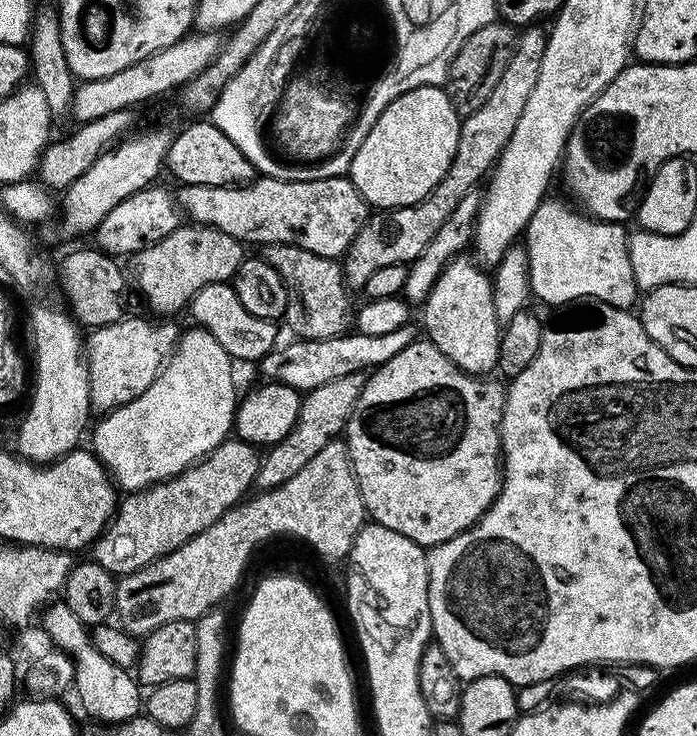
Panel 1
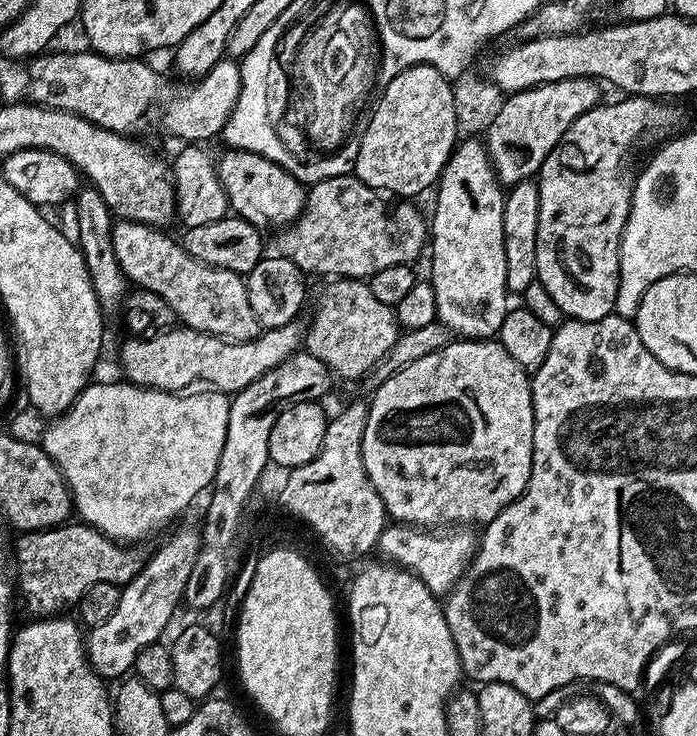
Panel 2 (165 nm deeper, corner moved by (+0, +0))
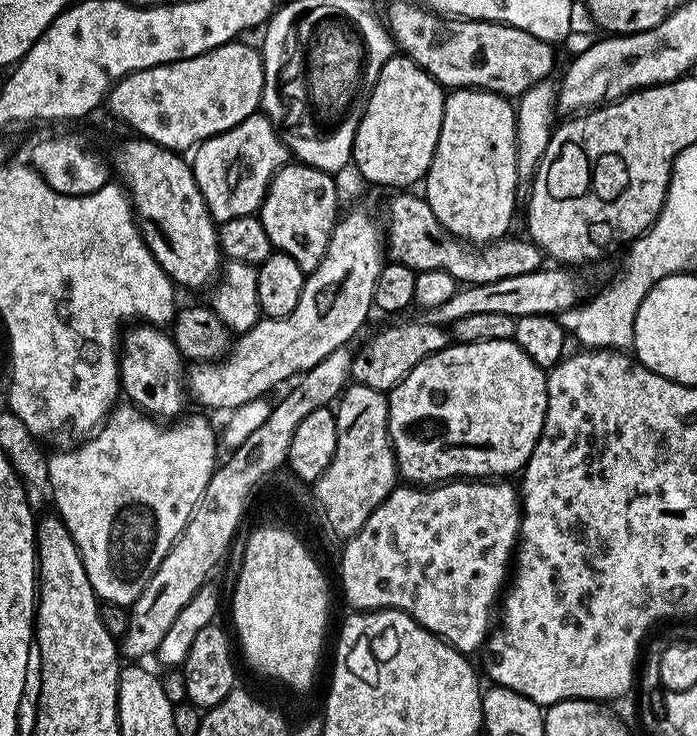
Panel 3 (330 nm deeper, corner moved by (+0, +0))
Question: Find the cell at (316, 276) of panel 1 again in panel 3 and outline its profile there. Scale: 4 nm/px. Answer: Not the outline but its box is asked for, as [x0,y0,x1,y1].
[352,319,450,393]

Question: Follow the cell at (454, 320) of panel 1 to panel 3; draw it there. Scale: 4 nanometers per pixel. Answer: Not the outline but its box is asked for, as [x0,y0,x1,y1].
[422,88,516,246]

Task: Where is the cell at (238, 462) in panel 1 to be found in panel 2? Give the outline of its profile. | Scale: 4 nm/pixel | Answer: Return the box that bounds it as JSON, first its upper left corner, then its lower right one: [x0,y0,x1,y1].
[14,522,146,618]

